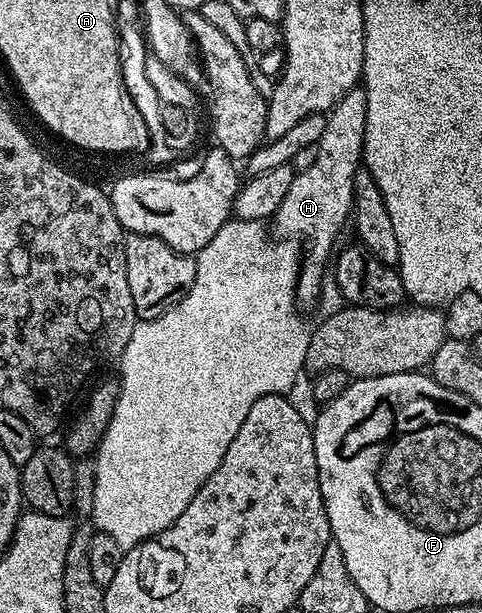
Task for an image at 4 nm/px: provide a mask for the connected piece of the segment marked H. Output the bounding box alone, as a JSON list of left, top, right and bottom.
[274,85,366,308]

